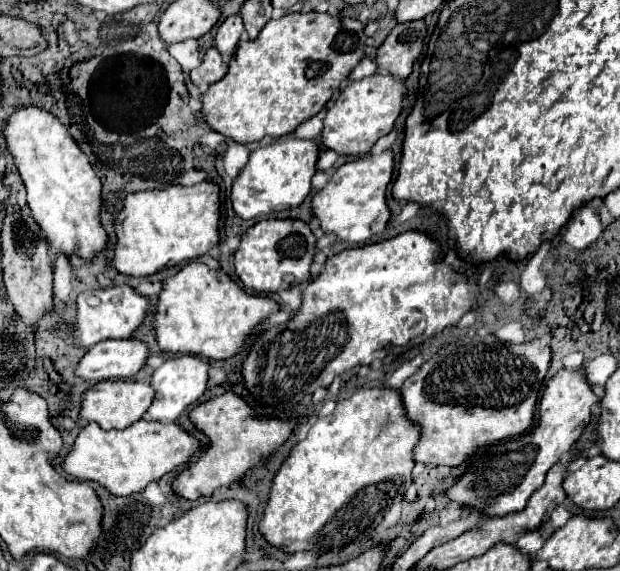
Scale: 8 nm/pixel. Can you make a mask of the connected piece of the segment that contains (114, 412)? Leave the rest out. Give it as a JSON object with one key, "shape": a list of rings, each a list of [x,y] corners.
{"shape":[[[100,381],[92,385],[82,399],[80,419],[82,421],[96,421],[102,429],[126,429],[128,425],[142,419],[142,415],[152,405],[152,397],[156,391],[152,391],[152,385],[140,383],[140,381]]]}

